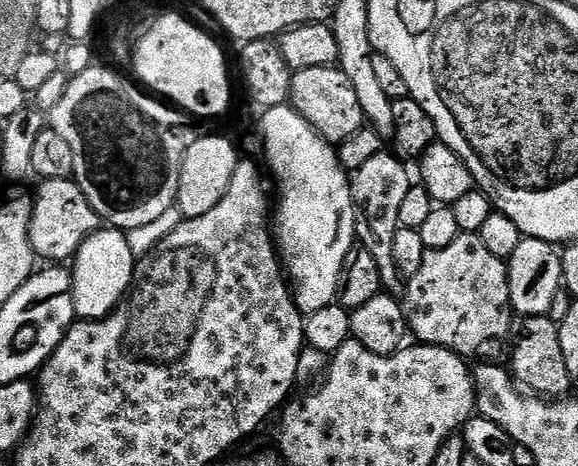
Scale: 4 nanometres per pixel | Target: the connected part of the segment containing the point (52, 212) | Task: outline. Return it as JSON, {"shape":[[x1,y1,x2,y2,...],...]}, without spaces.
{"shape":[[43,179,38,193,33,193,34,213,30,216,30,244,35,257,42,262,70,262,80,250,80,246,92,233,99,231,100,217,84,198,80,186,73,179]]}

